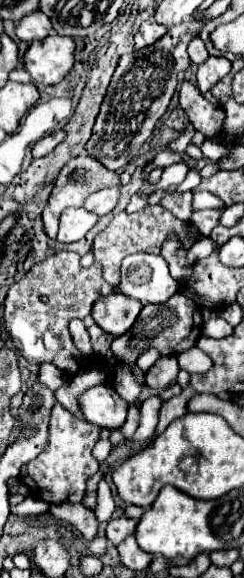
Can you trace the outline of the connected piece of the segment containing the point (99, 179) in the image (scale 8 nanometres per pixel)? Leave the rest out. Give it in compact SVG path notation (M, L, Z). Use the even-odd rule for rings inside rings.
M76 157L72 161L68 161L58 179L56 179L56 185L50 193L50 199L48 199L48 205L42 213L42 221L44 221L44 231L50 239L56 239L56 233L58 233L58 219L60 219L60 213L66 209L66 207L82 207L82 201L86 201L86 197L98 189L104 189L104 187L116 187L120 185L118 181L118 175L114 171L108 171L104 165L98 165L98 161L94 161L92 157Z

